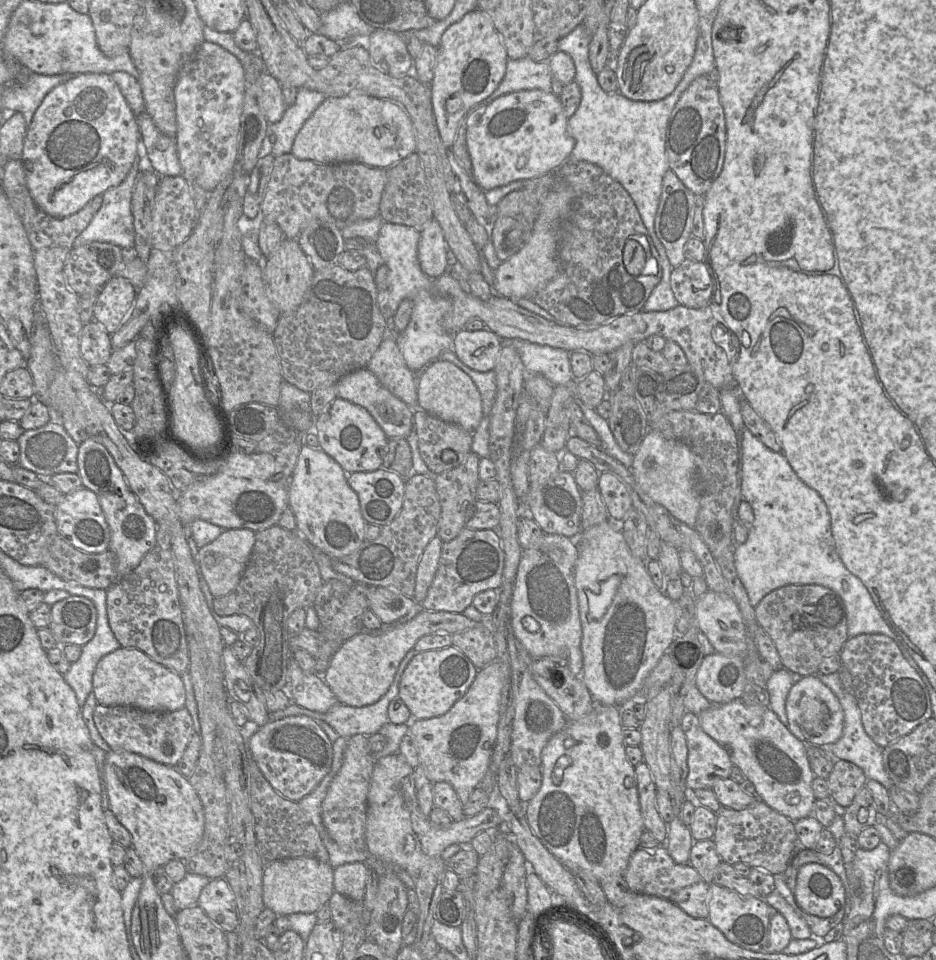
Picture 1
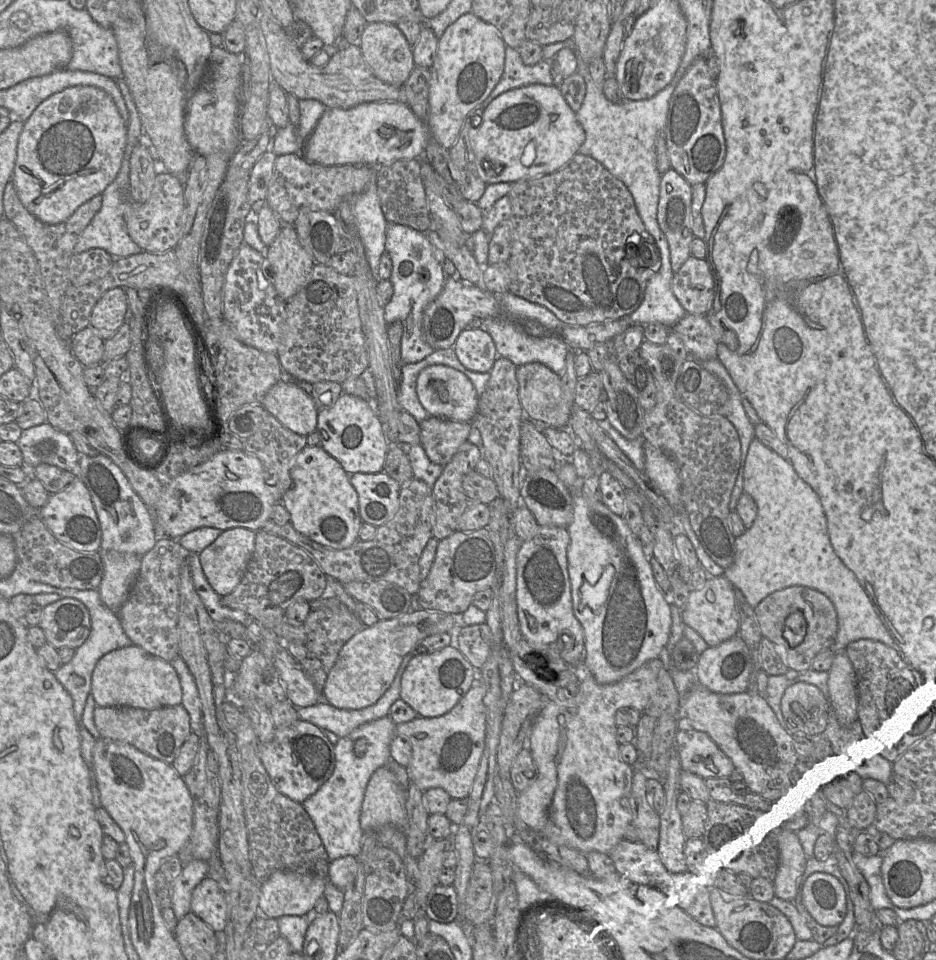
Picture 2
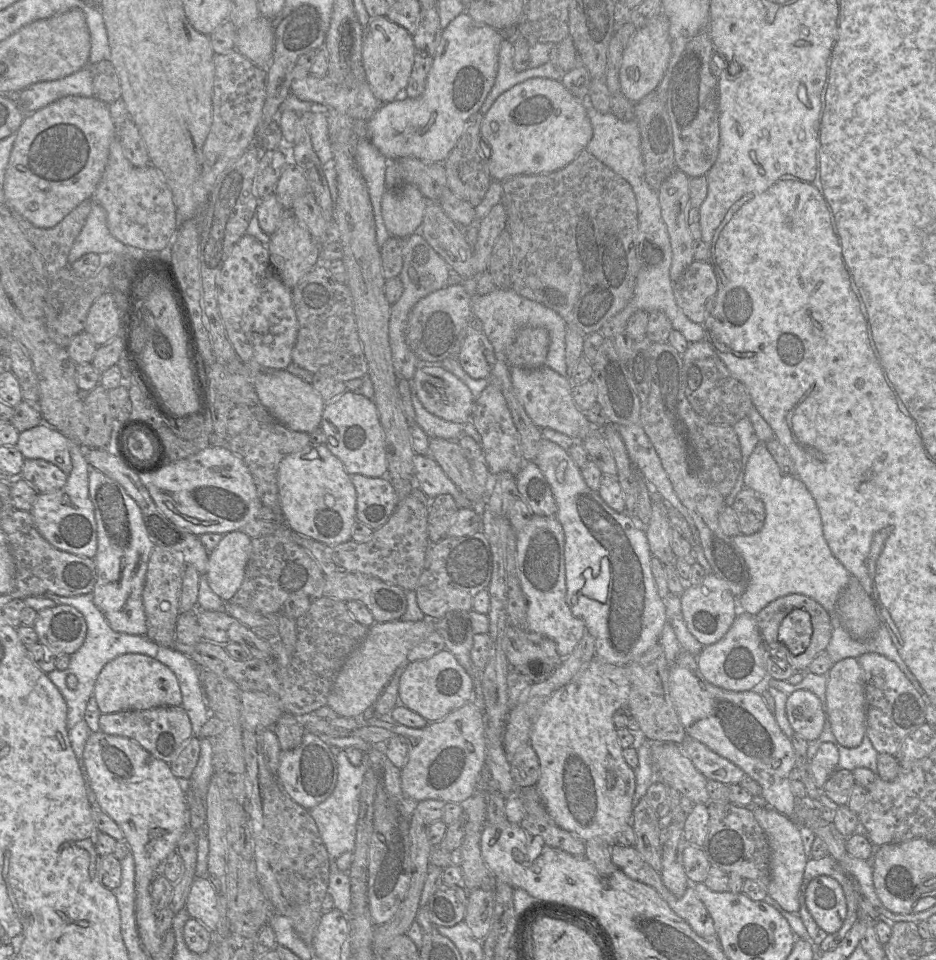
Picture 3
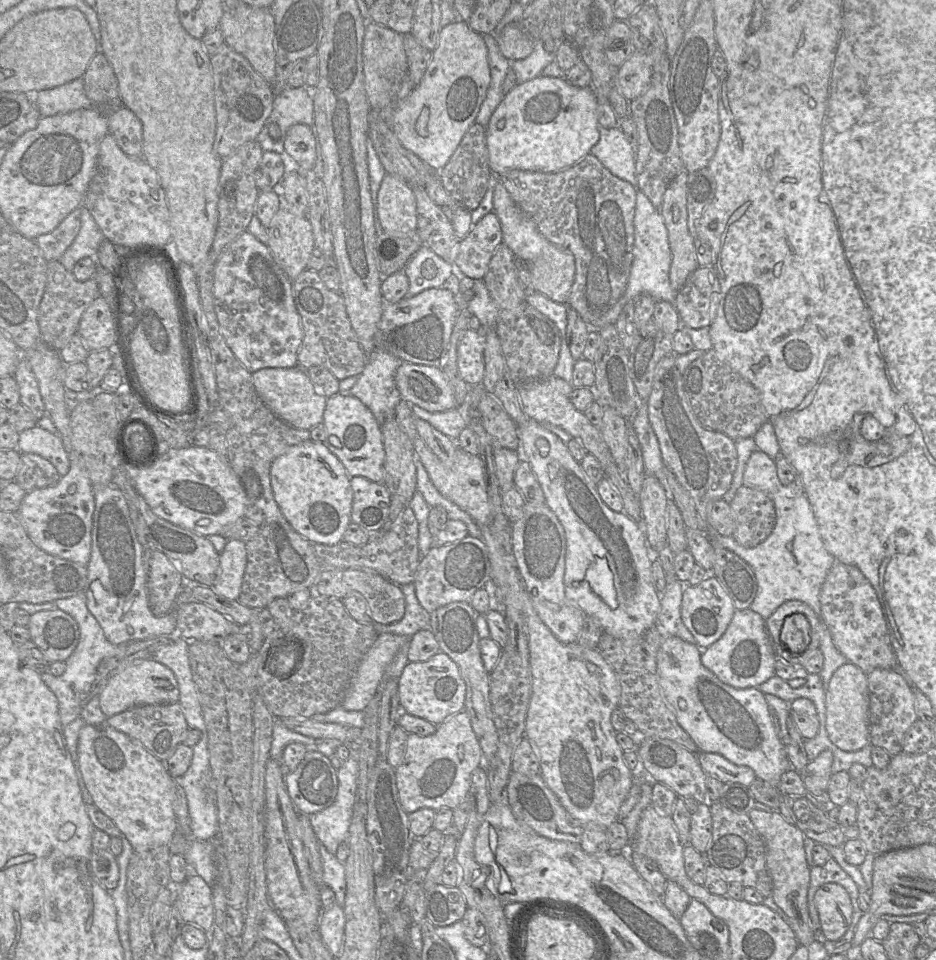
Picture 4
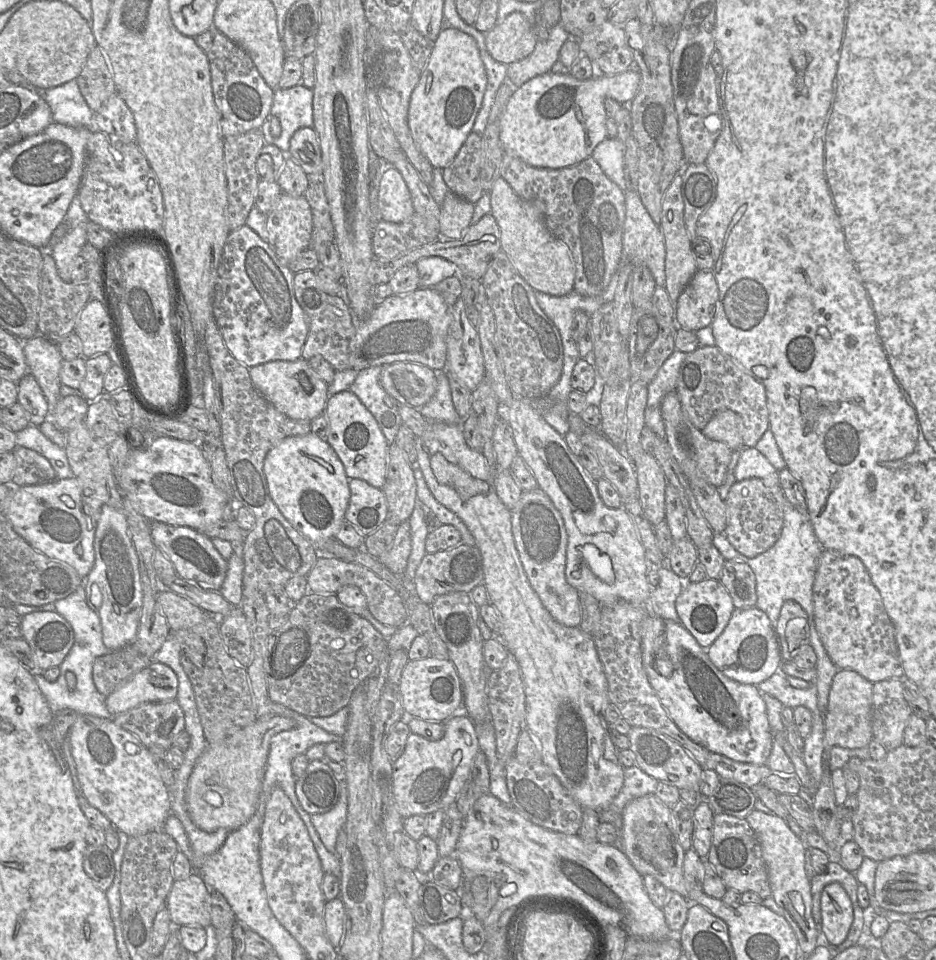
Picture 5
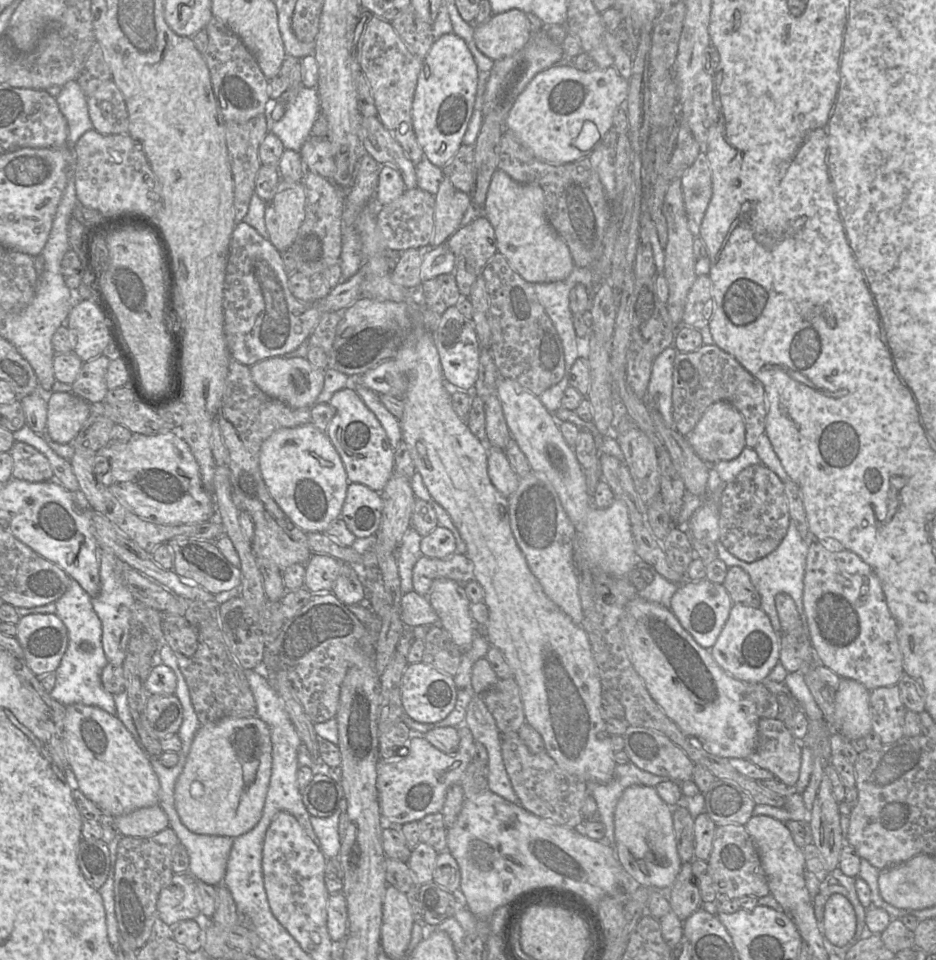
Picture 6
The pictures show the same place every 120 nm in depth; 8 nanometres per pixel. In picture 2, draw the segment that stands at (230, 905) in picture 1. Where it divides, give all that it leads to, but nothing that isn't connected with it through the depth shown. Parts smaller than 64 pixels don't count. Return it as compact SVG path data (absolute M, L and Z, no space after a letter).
M207 876L195 887L191 898L191 912L215 932L224 932L227 920L226 896L220 883L214 878Z

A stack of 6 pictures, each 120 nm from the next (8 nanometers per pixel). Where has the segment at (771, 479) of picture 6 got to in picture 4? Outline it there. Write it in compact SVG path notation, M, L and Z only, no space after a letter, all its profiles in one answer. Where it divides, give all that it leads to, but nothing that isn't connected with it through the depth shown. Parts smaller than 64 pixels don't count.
M742 485L729 504L734 515L731 536L737 543L752 548L771 534L776 512L773 501L764 492Z

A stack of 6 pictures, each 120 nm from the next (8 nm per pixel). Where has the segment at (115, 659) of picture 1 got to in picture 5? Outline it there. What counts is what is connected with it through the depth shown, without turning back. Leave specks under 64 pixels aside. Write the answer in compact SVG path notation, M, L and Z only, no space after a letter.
M152 661L106 697L108 711L117 716L141 704L176 700L178 678L167 665Z

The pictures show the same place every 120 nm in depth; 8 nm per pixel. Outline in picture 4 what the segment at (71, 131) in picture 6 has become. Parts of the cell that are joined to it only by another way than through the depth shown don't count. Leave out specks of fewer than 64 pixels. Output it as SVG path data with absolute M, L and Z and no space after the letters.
M77 78L51 89L25 94L31 95L41 117L92 107L85 93L83 78Z

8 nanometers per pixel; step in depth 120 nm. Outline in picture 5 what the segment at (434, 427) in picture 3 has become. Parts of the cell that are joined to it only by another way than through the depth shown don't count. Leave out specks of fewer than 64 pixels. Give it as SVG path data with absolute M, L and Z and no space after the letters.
M434 370L436 391L431 400L419 408L420 413L430 421L462 425L463 419L458 415L452 400L448 377L444 370Z

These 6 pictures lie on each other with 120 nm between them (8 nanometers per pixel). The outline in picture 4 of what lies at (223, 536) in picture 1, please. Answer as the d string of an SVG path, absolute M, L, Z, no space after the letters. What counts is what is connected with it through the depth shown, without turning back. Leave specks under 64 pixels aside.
M227 540L222 552L219 553L219 568L213 582L213 591L226 599L237 600L247 564L245 542Z

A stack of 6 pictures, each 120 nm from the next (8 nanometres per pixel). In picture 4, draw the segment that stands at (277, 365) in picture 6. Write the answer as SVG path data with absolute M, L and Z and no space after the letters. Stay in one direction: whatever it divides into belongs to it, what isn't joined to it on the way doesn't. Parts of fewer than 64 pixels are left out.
M262 368L252 373L252 382L262 402L292 427L311 430L323 422L327 397L313 385L305 368Z

